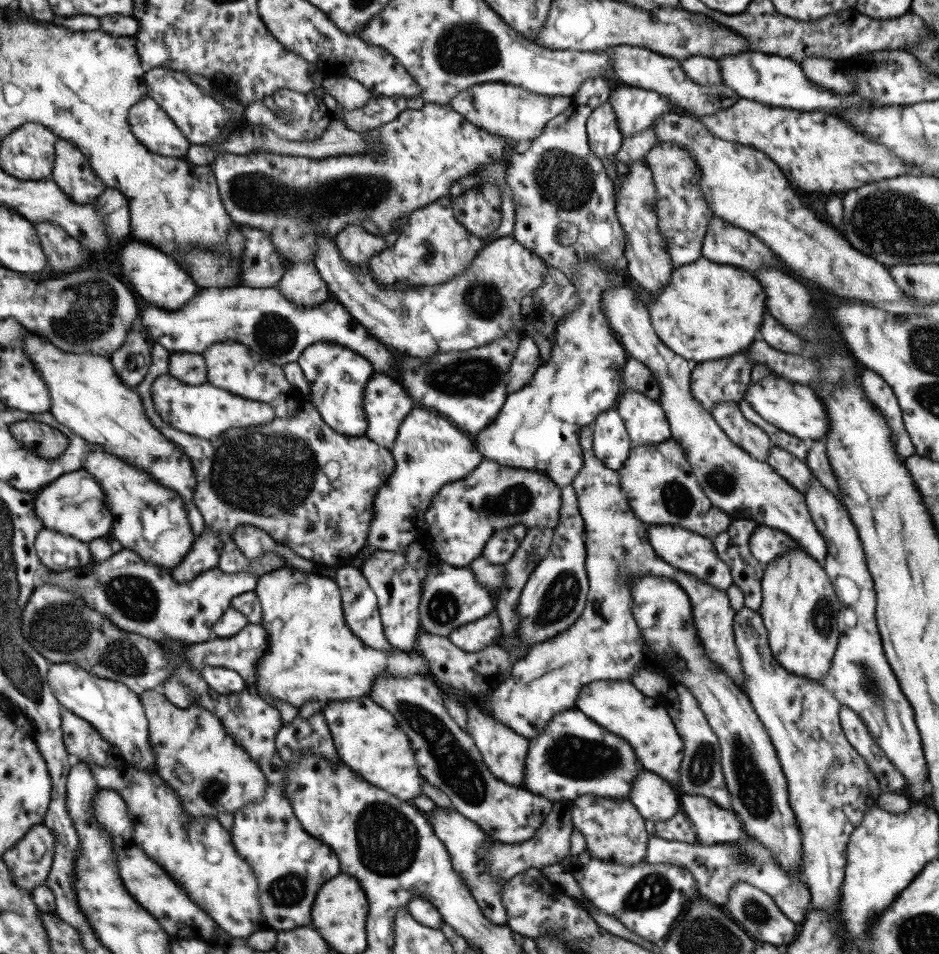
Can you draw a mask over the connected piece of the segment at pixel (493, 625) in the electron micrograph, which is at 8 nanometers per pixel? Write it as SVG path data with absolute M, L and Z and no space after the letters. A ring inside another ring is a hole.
M489 614L452 630L447 638L449 643L465 652L475 652L497 645L502 630L496 614Z

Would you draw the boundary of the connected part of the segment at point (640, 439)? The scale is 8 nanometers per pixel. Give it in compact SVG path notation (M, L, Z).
M622 390L618 396L613 409L621 417L625 432L629 438L631 446L635 445L655 445L670 439L669 426L661 406L657 401L643 397L643 394L635 390Z

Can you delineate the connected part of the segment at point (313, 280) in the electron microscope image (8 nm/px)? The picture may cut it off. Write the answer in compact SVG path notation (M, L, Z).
M311 261L291 263L276 288L291 304L300 308L317 306L329 296L325 281Z

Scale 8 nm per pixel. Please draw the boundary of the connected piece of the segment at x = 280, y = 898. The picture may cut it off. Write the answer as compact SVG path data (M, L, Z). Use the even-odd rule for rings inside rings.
M268 782L262 800L241 805L232 816L231 843L235 853L251 866L255 875L259 911L267 927L286 931L309 924L315 892L325 880L340 872L335 853L302 829L287 796Z

